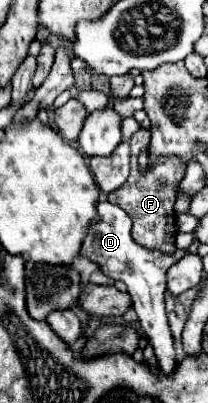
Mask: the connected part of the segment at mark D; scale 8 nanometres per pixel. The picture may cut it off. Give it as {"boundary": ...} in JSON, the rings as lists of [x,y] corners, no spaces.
{"boundary":[[[99,201],[97,213],[99,213],[101,221],[91,225],[91,231],[87,233],[87,237],[83,241],[81,255],[99,263],[101,271],[105,275],[109,275],[113,281],[121,279],[127,285],[127,293],[133,299],[133,309],[137,311],[141,329],[143,329],[149,345],[155,351],[159,369],[165,375],[171,375],[177,367],[177,357],[175,357],[175,349],[173,349],[173,335],[171,335],[171,329],[169,329],[167,315],[165,315],[163,295],[165,295],[165,289],[167,289],[165,287],[167,285],[167,269],[173,263],[177,263],[183,255],[186,255],[187,250],[177,249],[175,253],[169,255],[169,253],[163,253],[159,249],[151,251],[147,247],[137,245],[131,237],[131,217],[123,209],[119,209],[117,205],[113,205],[109,201]]]}

